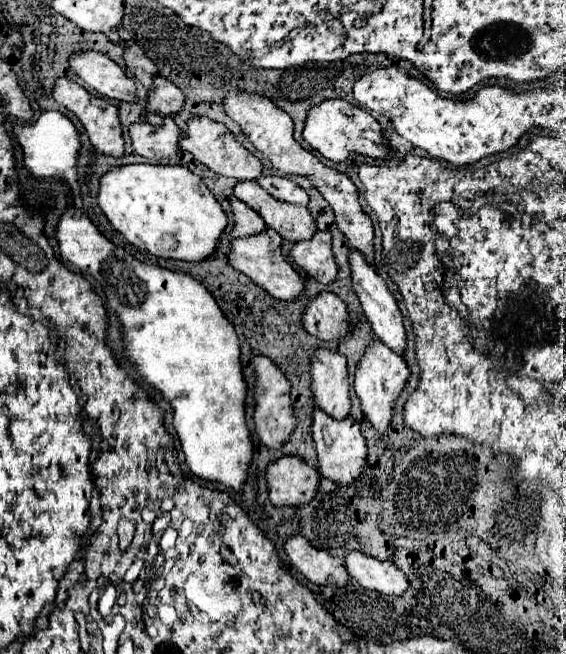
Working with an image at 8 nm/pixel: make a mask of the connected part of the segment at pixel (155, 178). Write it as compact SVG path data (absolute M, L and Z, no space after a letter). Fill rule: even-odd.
M123 165L101 177L99 205L113 227L135 247L163 259L209 259L227 227L227 215L205 183L179 165Z

